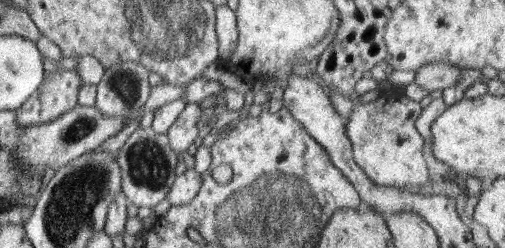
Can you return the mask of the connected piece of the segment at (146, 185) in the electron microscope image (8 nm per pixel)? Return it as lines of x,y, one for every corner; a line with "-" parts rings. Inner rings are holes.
152,127
137,129
128,137
117,154
117,161
122,170
122,192
129,204
136,207
155,207
167,199
168,192
175,182
177,154
169,145
167,133
158,134

